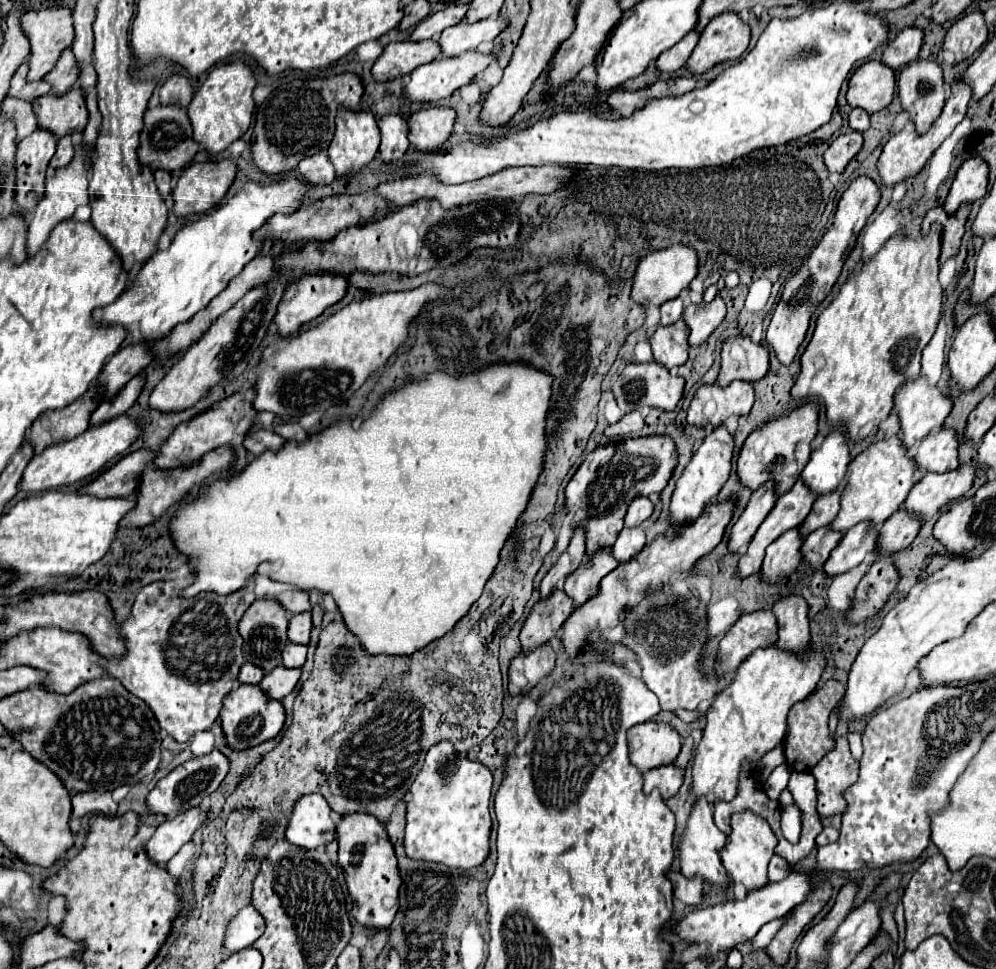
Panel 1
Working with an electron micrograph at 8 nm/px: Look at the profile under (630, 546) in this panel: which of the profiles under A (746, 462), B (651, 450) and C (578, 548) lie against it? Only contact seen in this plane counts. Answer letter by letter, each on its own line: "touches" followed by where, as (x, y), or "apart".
A: apart
B: touches (616, 538)
C: apart

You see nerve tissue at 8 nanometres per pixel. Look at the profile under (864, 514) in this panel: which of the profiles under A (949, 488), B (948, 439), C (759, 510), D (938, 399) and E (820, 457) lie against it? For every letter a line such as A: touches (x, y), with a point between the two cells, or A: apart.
A: touches (910, 491)
B: touches (916, 465)
C: apart
D: touches (900, 443)
E: touches (846, 473)

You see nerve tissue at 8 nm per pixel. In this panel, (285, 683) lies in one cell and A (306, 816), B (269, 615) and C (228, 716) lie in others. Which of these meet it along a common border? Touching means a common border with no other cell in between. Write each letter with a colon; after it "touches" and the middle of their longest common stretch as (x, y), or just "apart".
A: apart
B: touches (274, 668)
C: touches (268, 694)

